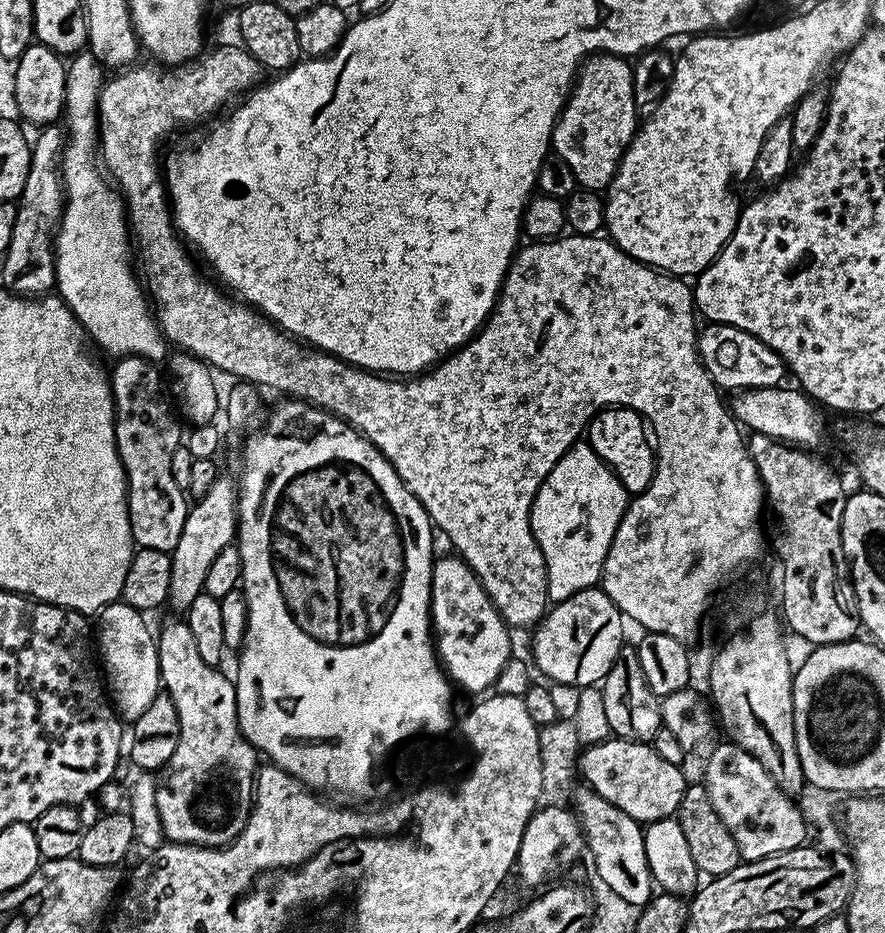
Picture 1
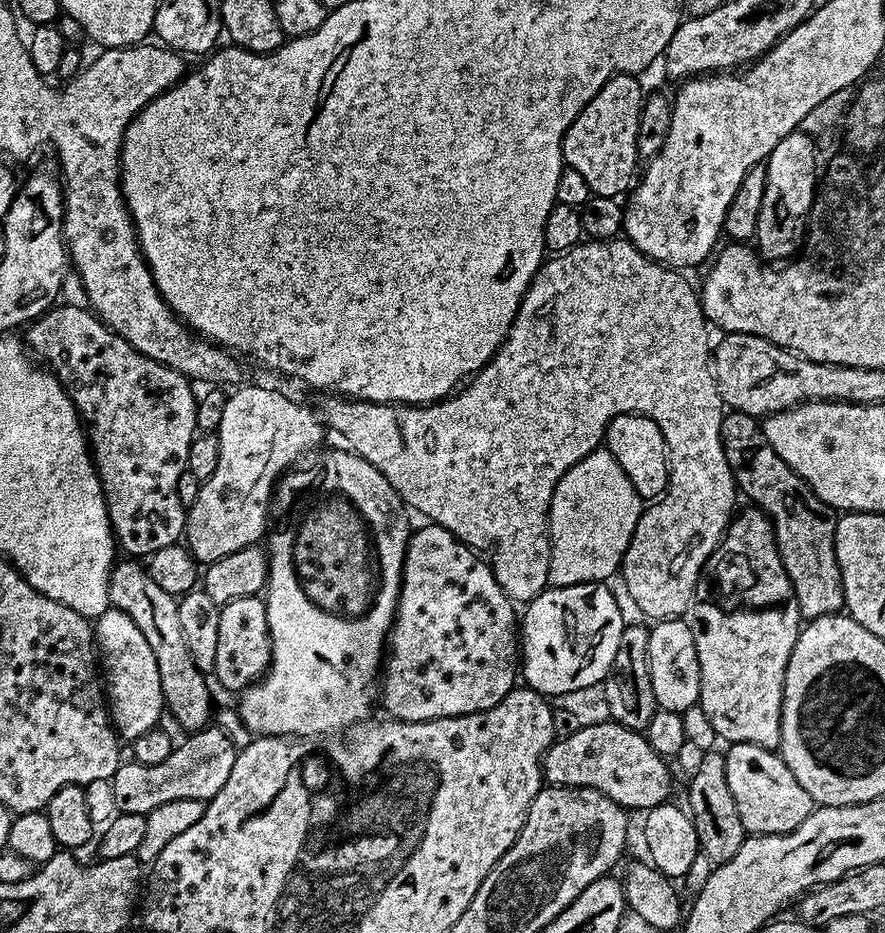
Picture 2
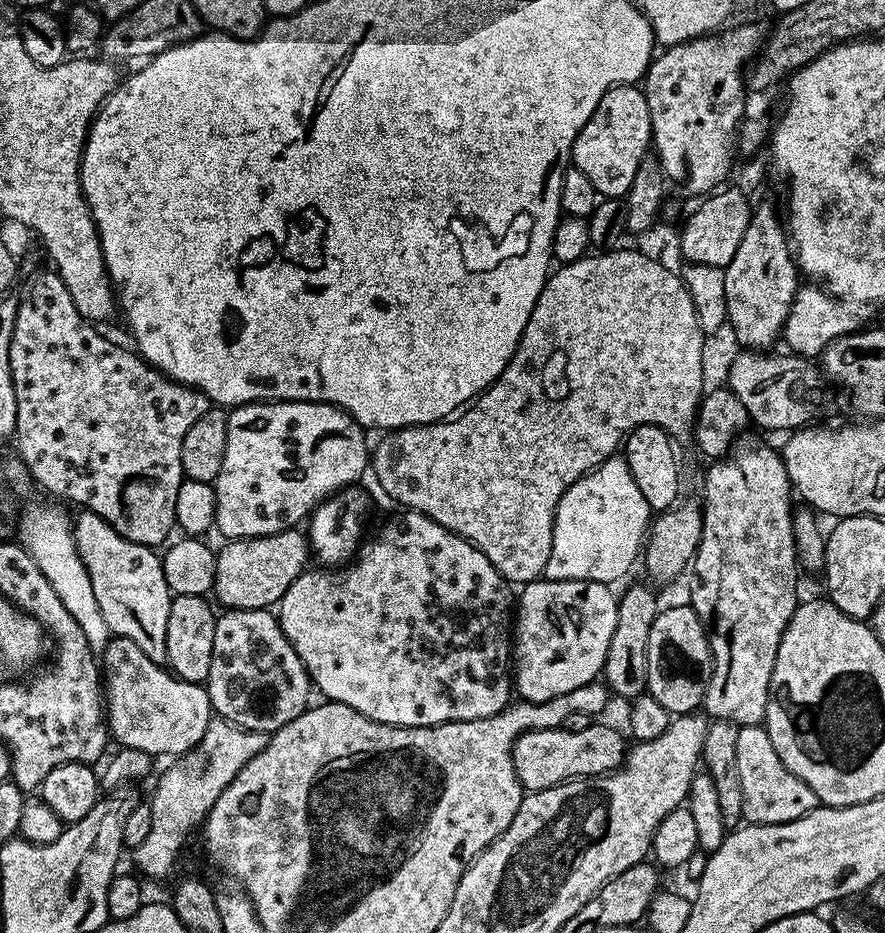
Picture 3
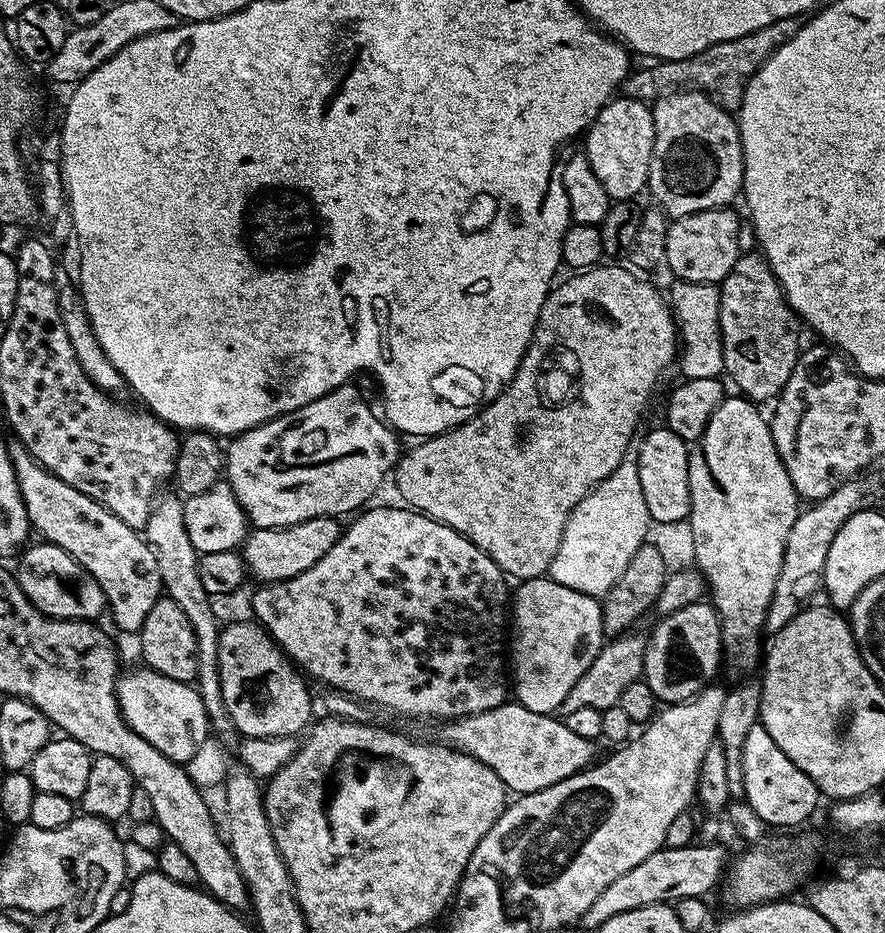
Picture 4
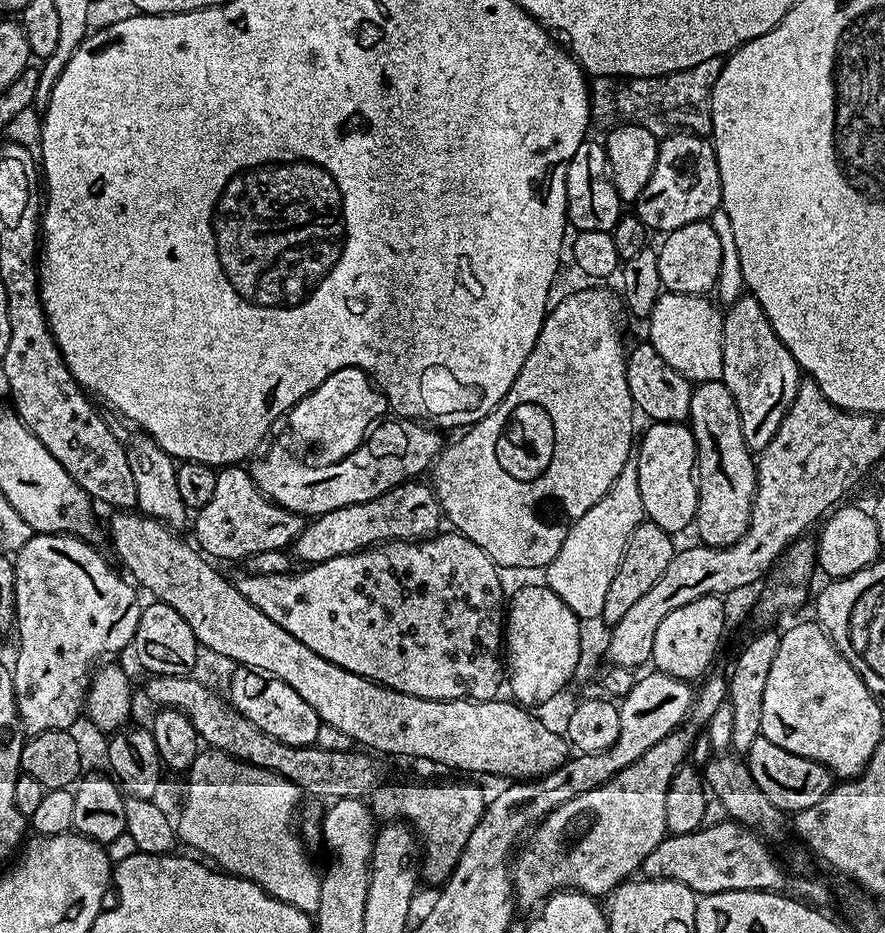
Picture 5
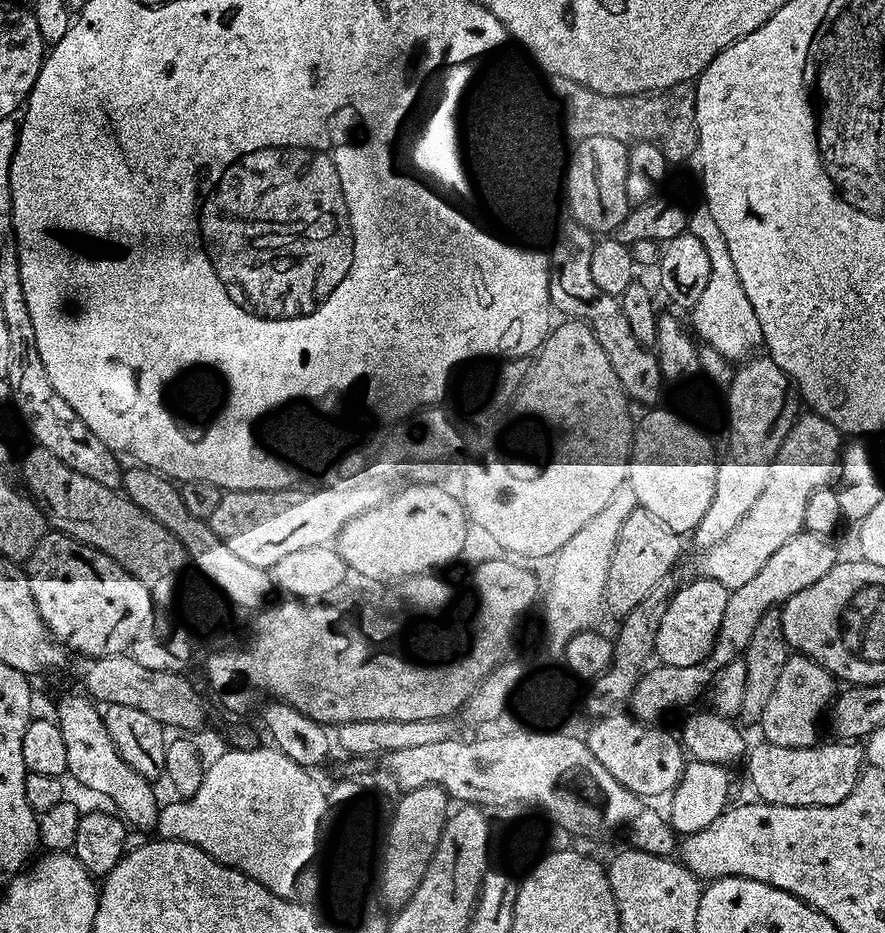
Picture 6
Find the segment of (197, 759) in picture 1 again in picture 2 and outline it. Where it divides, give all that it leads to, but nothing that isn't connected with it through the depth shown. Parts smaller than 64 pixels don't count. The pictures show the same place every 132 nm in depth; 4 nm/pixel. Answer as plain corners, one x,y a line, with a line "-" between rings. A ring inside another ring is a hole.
124,558
112,569
109,578
109,598
111,607
122,610
134,618
138,630
146,638
150,650
154,650
154,662
158,662
158,678
162,682
162,694
167,711
181,724
184,730
199,730
209,723
214,712
212,696
208,693
205,673
194,666
190,650
186,650
186,638
182,635
182,625
178,618
177,597
166,594
162,586
150,578
147,567
140,568
135,559

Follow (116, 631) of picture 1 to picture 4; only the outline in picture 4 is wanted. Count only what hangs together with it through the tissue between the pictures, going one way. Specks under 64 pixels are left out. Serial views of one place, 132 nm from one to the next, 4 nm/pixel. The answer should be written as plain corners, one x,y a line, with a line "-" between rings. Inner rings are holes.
139,666
133,672
119,677
116,682
116,701
125,722
138,734
154,746
166,758
177,762
187,762
194,758
194,750
209,739
210,725
206,706
199,691
191,683
166,678
153,668

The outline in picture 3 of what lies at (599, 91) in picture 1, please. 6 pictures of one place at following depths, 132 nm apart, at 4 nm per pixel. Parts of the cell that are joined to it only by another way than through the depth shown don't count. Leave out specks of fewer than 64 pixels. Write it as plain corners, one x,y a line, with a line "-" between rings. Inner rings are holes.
620,84
600,99
594,114
590,114
590,122
586,122
578,138
574,138
570,160
575,168
586,174
586,178
590,178
601,197
624,198
642,158
649,155
652,143
650,110
643,91
631,84

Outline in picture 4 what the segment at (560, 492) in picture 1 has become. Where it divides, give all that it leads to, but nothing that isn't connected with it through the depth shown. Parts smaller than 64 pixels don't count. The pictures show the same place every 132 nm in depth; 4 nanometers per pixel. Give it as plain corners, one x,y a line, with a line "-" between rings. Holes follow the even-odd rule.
633,442
620,465
574,506
562,542
558,542
558,554
554,554
554,562
550,562
547,570
554,582
602,598
622,578
622,570
626,570
630,558
649,539
648,527
653,527
654,521
650,510
646,510
642,481
638,478
639,453
639,443

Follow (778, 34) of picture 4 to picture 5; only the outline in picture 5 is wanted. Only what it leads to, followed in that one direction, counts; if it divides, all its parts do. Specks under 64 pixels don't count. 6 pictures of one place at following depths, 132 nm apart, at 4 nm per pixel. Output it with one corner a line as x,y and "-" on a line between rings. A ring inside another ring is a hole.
707,60
665,76
595,77
588,90
591,123
603,130
617,128
619,124
637,124
658,138
670,136
677,130
703,133
710,120
710,112
705,105
711,101
712,87
720,73
720,66
720,60

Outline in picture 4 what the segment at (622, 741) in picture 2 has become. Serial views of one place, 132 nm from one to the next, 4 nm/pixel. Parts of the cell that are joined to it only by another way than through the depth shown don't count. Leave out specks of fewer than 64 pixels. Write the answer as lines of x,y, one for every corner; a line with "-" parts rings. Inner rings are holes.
505,702
482,714
470,714
441,723
438,740
490,766
490,770
502,778
509,793
537,792
546,790
546,786
554,786
554,782
570,778
576,772
583,772
594,760
593,741
574,734
567,722
556,718
552,714
543,716
534,710
526,710
526,706
515,702

